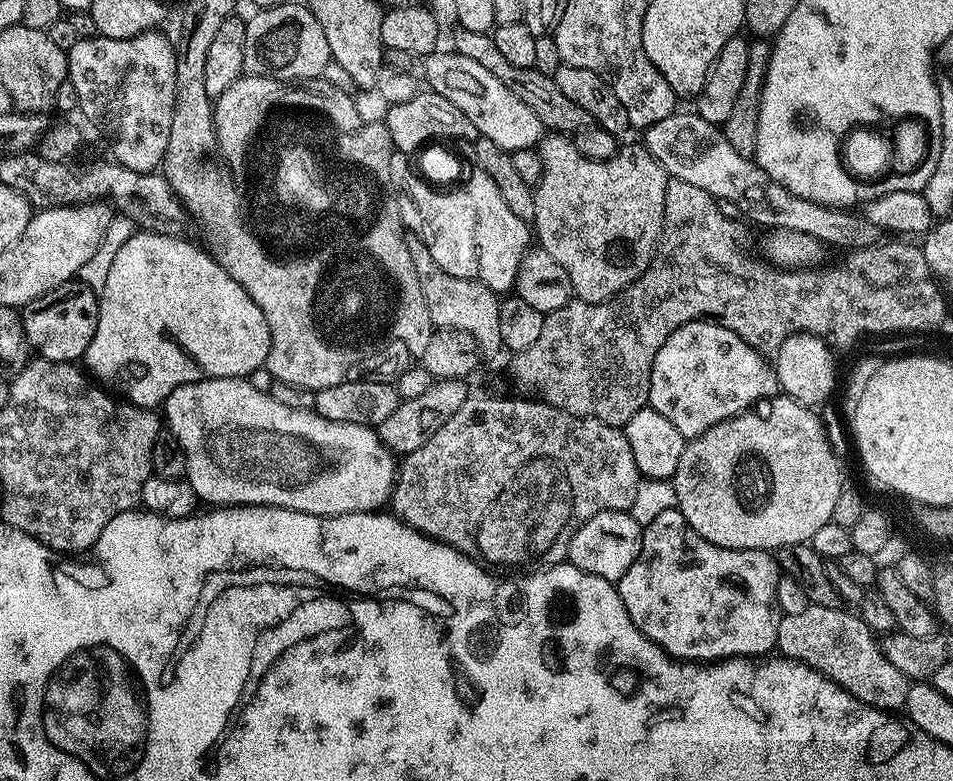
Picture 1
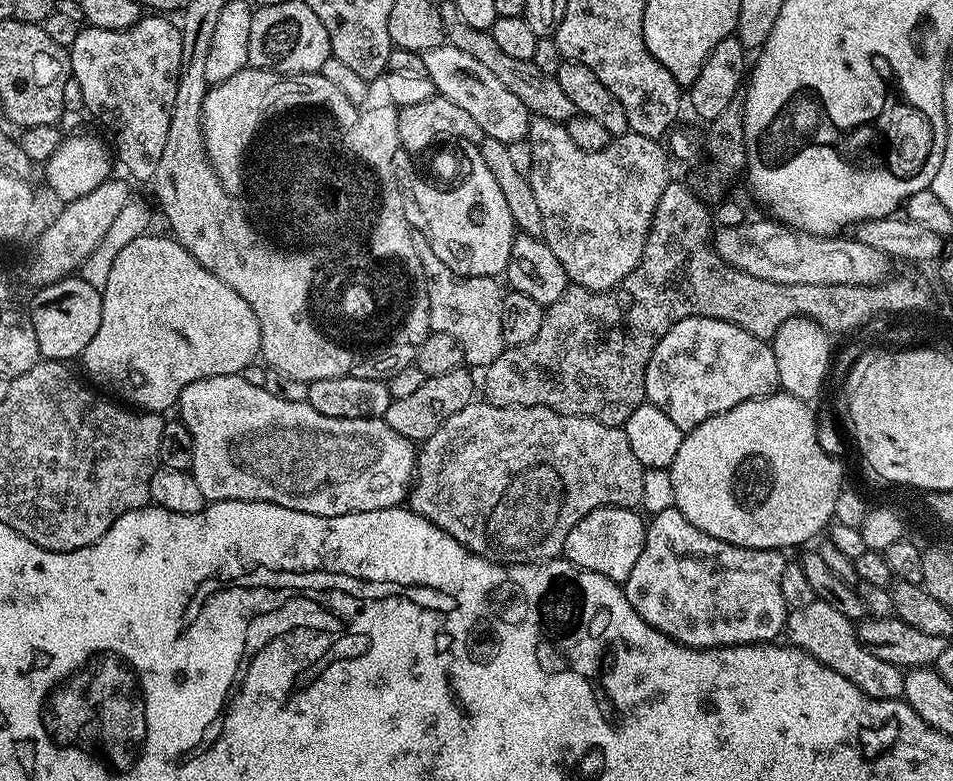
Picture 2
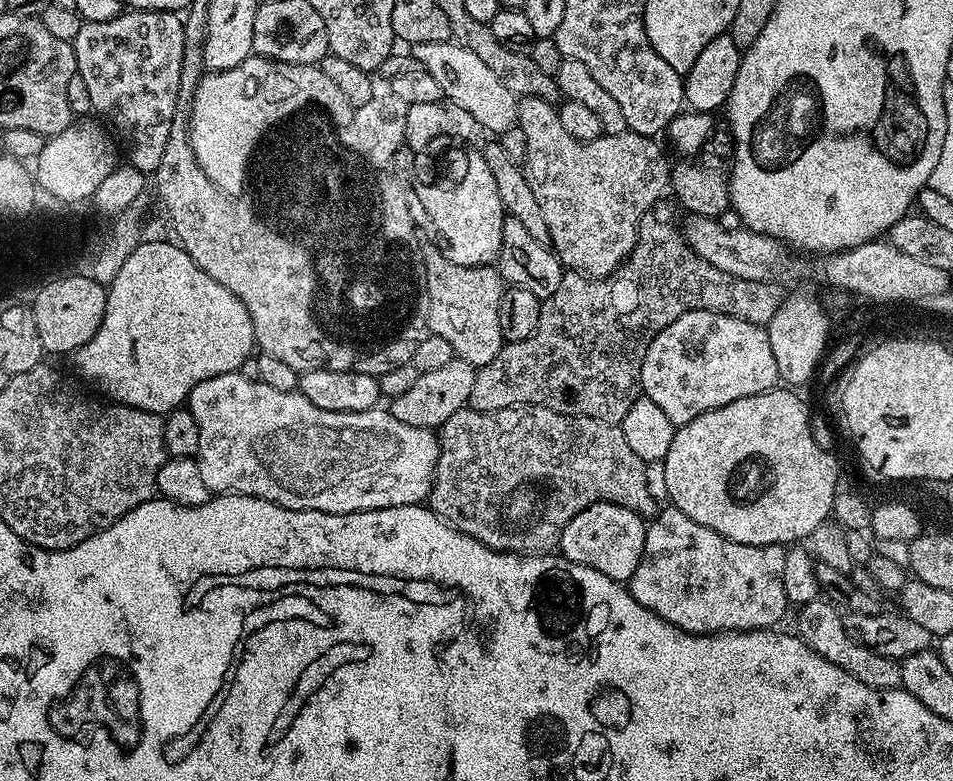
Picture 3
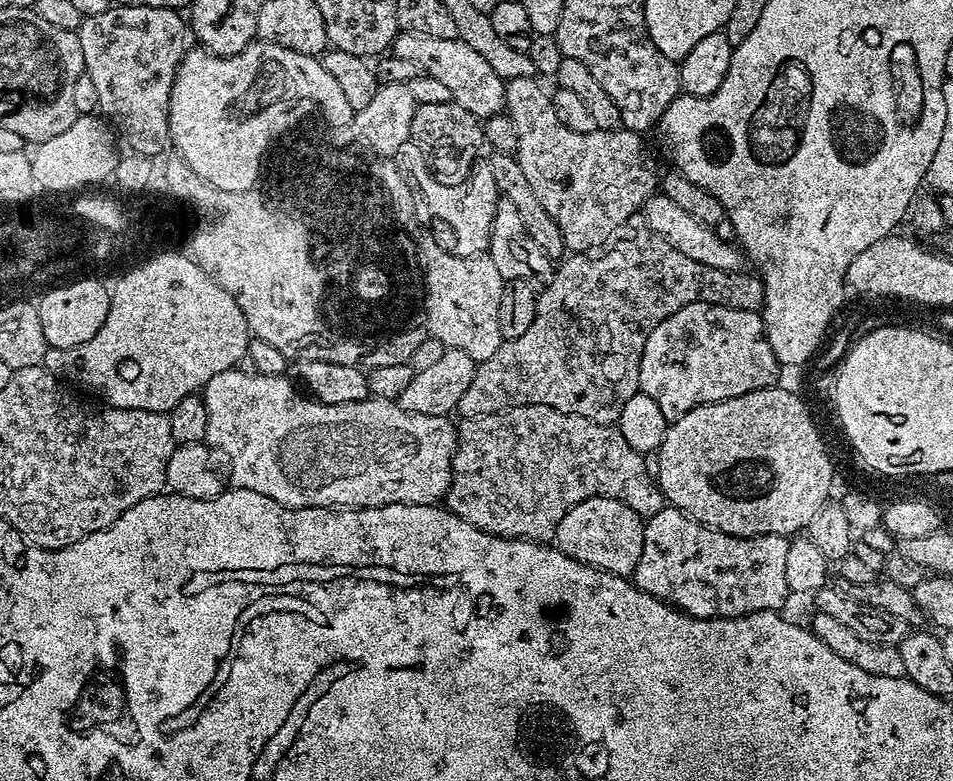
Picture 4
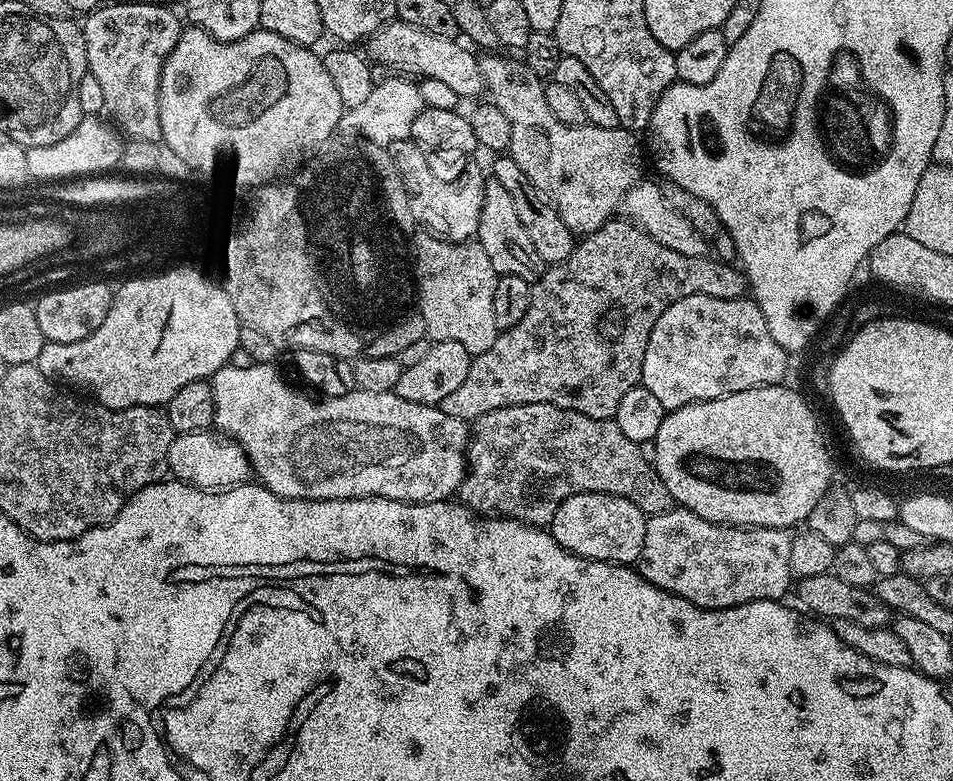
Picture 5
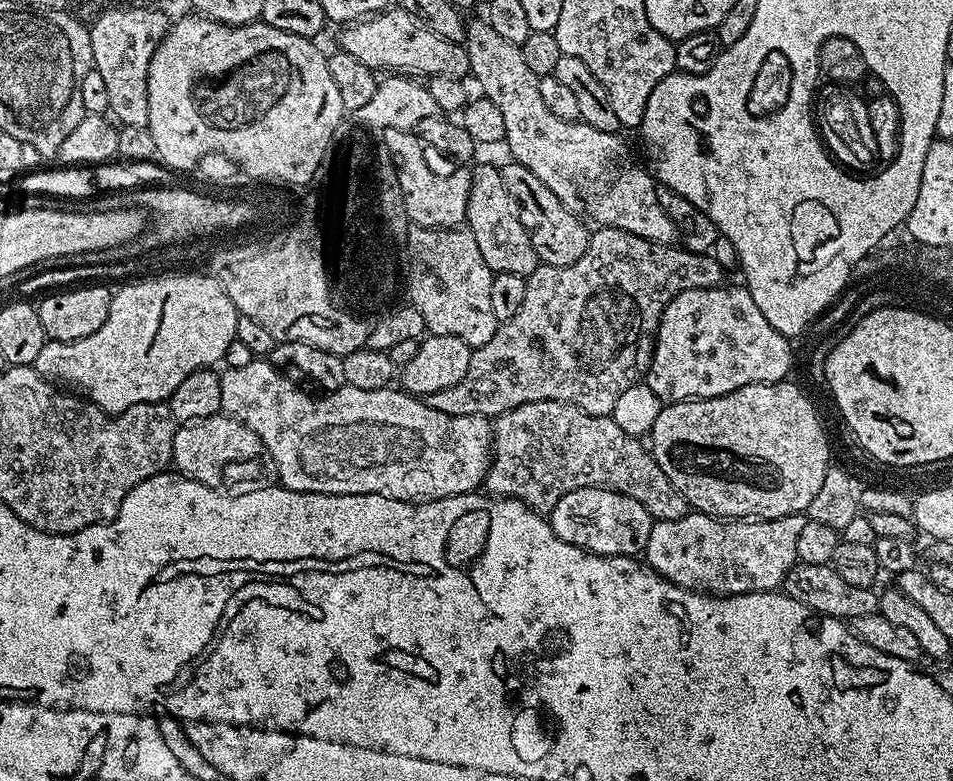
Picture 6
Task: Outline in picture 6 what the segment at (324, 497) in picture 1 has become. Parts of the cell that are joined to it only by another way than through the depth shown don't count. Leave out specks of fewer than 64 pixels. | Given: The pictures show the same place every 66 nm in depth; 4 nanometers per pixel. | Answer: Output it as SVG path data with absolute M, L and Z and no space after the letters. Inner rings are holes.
M255 358L248 366L232 369L225 367L220 372L222 382L222 409L227 415L242 421L253 434L257 441L268 451L276 472L280 475L279 483L283 487L295 492L317 492L318 494L382 494L386 498L406 500L409 502L423 502L425 500L441 500L447 496L457 496L463 492L477 491L487 478L490 453L493 451L493 429L487 416L451 416L442 414L442 410L434 410L424 404L423 399L409 396L403 390L395 387L379 388L378 390L358 390L357 388L342 387L327 394L320 394L315 400L307 396L300 388L295 388L284 377L285 373L275 364L264 358Z

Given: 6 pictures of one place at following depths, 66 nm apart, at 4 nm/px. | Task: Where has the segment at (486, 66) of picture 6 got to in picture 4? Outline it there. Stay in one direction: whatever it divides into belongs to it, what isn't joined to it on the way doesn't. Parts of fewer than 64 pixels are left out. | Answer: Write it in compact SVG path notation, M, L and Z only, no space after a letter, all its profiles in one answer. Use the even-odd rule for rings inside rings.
M529 78L509 80L504 85L504 108L518 134L518 146L514 155L530 190L534 190L534 198L538 198L542 210L546 210L546 214L550 214L550 218L556 223L564 239L565 249L572 254L588 254L599 249L605 243L603 240L615 228L622 227L635 212L637 215L643 209L648 197L657 191L658 171L656 172L655 162L644 149L645 137L641 133L597 130L578 134L574 130L566 130L566 126L562 126L562 122L554 118L552 97L547 91L544 93L539 82L541 83L539 79Z

